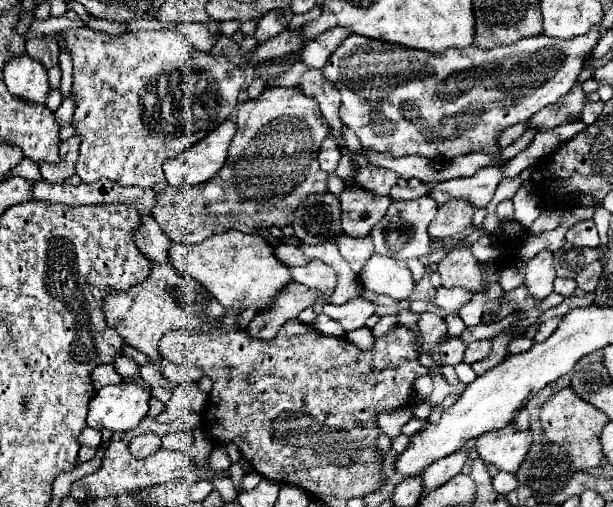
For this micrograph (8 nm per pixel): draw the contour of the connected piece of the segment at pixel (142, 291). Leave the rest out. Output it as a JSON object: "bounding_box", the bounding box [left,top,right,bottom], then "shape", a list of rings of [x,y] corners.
{"bounding_box":[101,261,225,361],"shape":[[[151,261],[149,277],[143,283],[127,291],[107,293],[101,309],[105,315],[105,323],[111,329],[115,329],[129,345],[145,353],[149,361],[155,361],[159,357],[157,345],[165,331],[193,329],[209,321],[217,321],[225,313],[221,303],[205,287],[195,283],[195,279],[187,279],[185,275],[179,275],[171,267],[171,263],[157,263],[157,261]]]}

